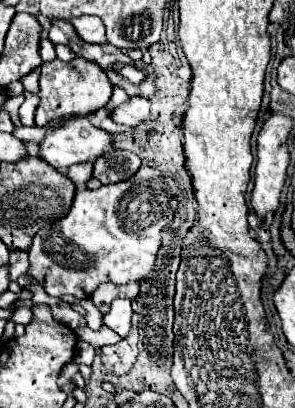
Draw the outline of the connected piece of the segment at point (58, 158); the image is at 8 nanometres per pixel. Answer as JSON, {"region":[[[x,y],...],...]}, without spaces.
{"region":[[[69,118],[57,128],[49,130],[45,138],[39,142],[39,158],[57,170],[65,170],[79,162],[93,162],[99,154],[111,150],[111,134],[89,124],[87,118]]]}

